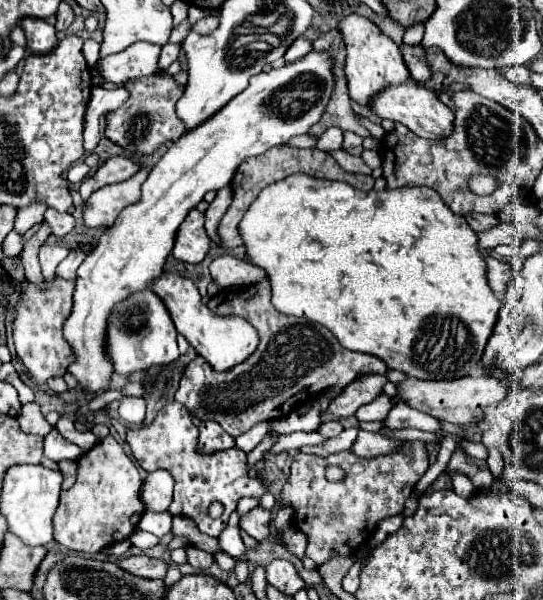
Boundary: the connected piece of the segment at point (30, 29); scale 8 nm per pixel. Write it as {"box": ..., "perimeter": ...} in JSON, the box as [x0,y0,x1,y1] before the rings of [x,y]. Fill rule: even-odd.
{"box":[22,16,56,54],"perimeter":[[[28,16],[28,20],[22,20],[22,30],[28,40],[28,48],[36,54],[50,52],[56,46],[56,30],[46,20],[34,20]]]}

